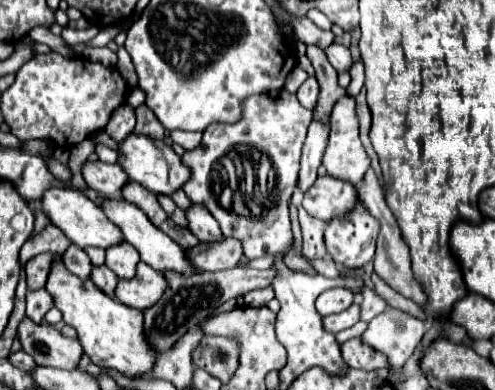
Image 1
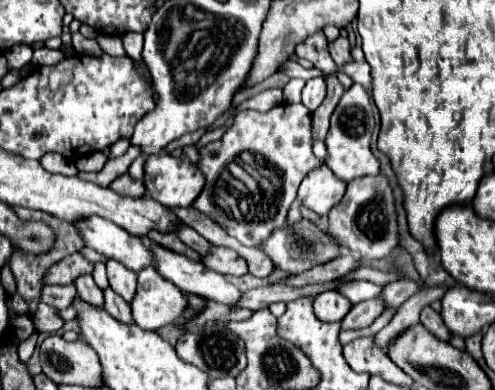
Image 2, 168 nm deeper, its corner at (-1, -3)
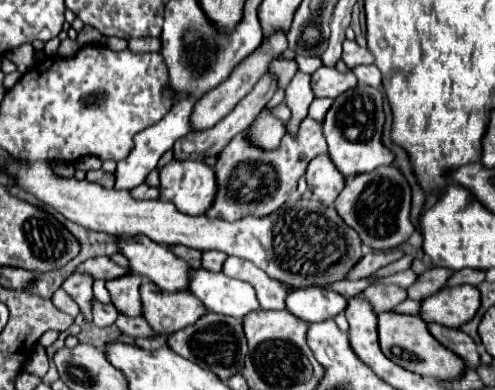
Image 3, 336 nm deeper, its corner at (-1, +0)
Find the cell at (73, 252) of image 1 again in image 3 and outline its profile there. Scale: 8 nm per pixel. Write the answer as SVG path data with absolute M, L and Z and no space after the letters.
M92 298L92 322L96 326L108 326L116 320L116 308L112 304L102 304Z

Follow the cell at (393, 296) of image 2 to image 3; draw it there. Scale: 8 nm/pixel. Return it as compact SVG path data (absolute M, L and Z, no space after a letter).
M430 268L422 274L418 274L416 282L408 288L408 298L412 300L424 300L440 290L440 286L446 284L446 280L452 276L452 270L444 268Z

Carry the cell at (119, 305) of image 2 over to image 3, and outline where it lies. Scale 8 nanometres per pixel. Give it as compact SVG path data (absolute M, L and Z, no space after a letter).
M118 314L116 326L120 328L122 334L126 334L126 336L130 336L130 338L138 338L138 336L154 336L152 328L148 326L148 322L146 322L142 316L128 318L126 314Z

